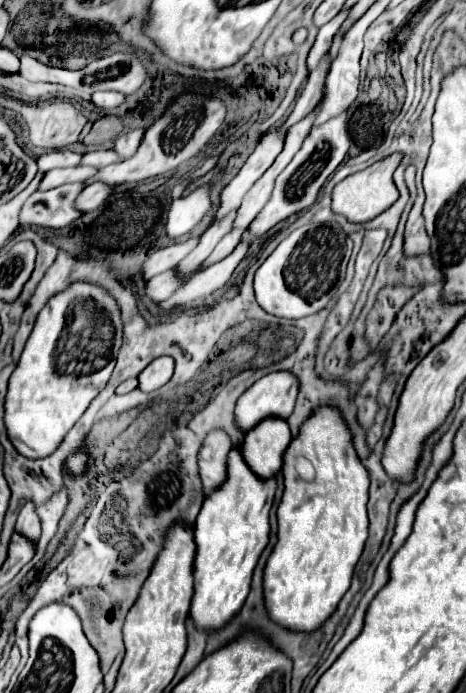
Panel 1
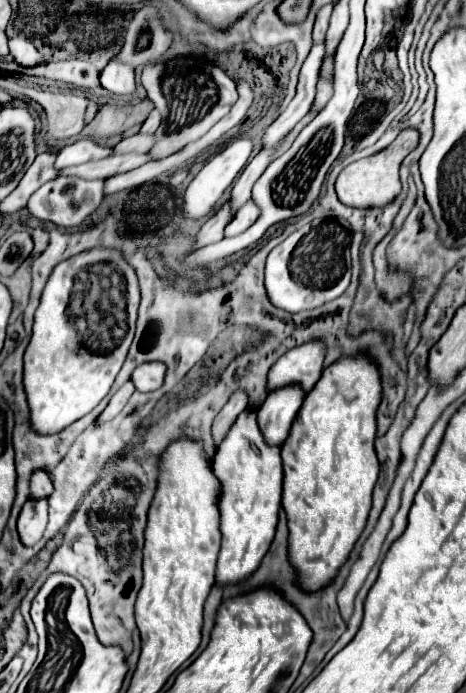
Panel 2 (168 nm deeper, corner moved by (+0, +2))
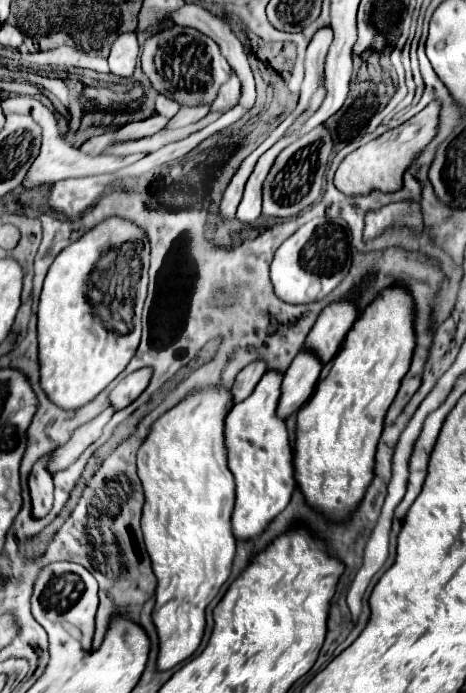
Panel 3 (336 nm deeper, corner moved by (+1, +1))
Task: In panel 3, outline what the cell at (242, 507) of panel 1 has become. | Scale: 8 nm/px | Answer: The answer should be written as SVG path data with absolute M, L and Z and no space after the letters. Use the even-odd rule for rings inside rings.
M269 371L261 377L255 391L241 403L235 403L225 419L225 439L229 451L229 469L237 483L237 501L233 509L233 533L237 539L251 539L265 531L269 521L279 515L295 489L293 451L285 419L277 415L283 375Z

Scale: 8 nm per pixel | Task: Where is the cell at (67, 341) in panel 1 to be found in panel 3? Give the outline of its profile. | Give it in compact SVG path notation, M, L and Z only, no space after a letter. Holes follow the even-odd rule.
M113 215L65 247L49 267L37 311L41 387L61 409L77 409L89 403L127 367L137 351L141 309L147 295L147 277L143 277L147 255L143 245L147 245L145 231L131 219ZM107 251L109 255L105 255ZM103 255L105 259L101 259ZM99 259L101 263L97 263ZM95 265L97 271L93 271ZM93 299L109 305L111 313L99 315L103 323L93 313Z

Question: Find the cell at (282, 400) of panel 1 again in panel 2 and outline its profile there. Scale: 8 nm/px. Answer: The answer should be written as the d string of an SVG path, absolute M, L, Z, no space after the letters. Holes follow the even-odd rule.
M308 342L286 352L274 362L268 372L266 390L278 390L286 386L300 386L304 394L312 390L322 374L322 346L318 342Z

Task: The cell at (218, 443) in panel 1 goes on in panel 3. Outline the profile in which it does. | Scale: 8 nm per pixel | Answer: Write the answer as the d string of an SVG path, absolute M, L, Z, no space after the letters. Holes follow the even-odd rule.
M257 359L257 361L249 363L249 367L245 367L245 369L237 375L237 379L235 379L235 383L233 383L233 389L231 389L231 391L233 391L233 397L235 397L235 403L247 399L247 397L253 393L255 385L257 385L259 379L263 377L265 369L267 369L265 361L263 361L263 359Z

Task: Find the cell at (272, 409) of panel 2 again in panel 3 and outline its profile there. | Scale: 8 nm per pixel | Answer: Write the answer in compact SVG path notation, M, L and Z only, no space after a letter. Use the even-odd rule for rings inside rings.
M301 349L289 369L283 375L281 385L281 401L279 401L279 415L287 419L293 411L297 411L313 393L319 373L321 373L321 359L311 353L309 349Z

